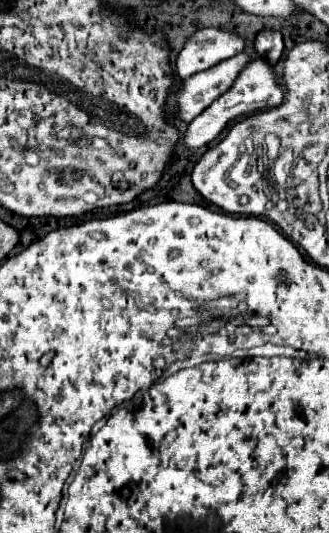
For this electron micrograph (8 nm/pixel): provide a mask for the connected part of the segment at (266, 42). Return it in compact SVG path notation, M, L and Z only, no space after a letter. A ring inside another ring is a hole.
M261 30L255 36L255 50L271 64L277 64L277 60L283 54L283 34L277 30Z

